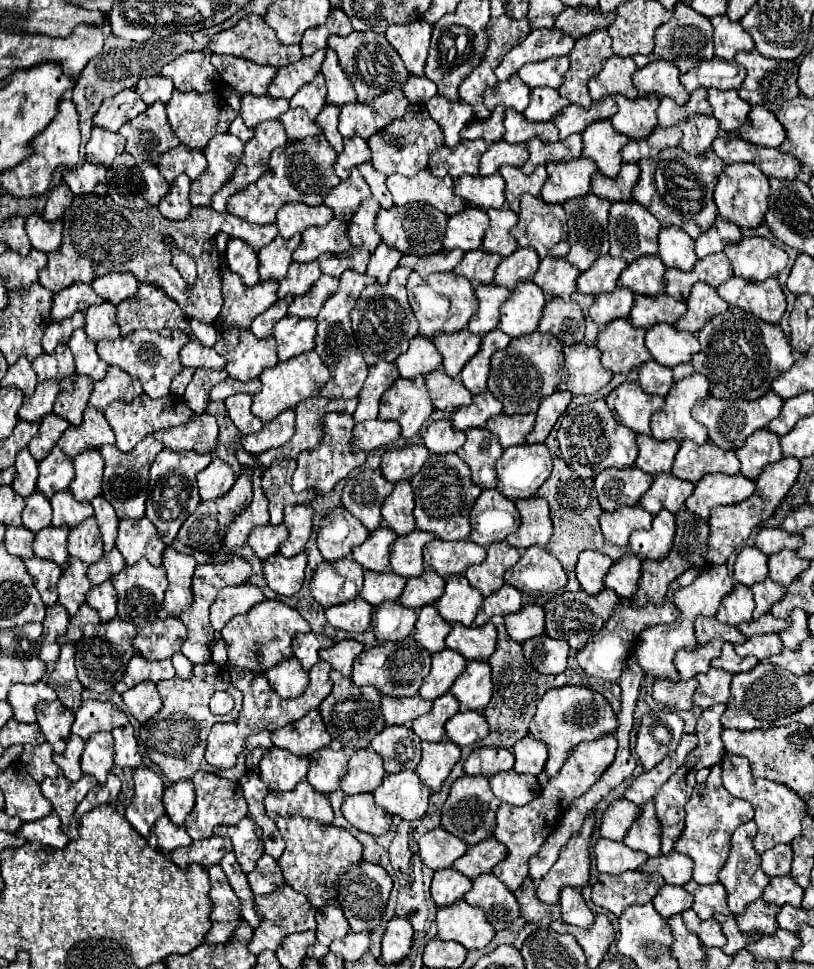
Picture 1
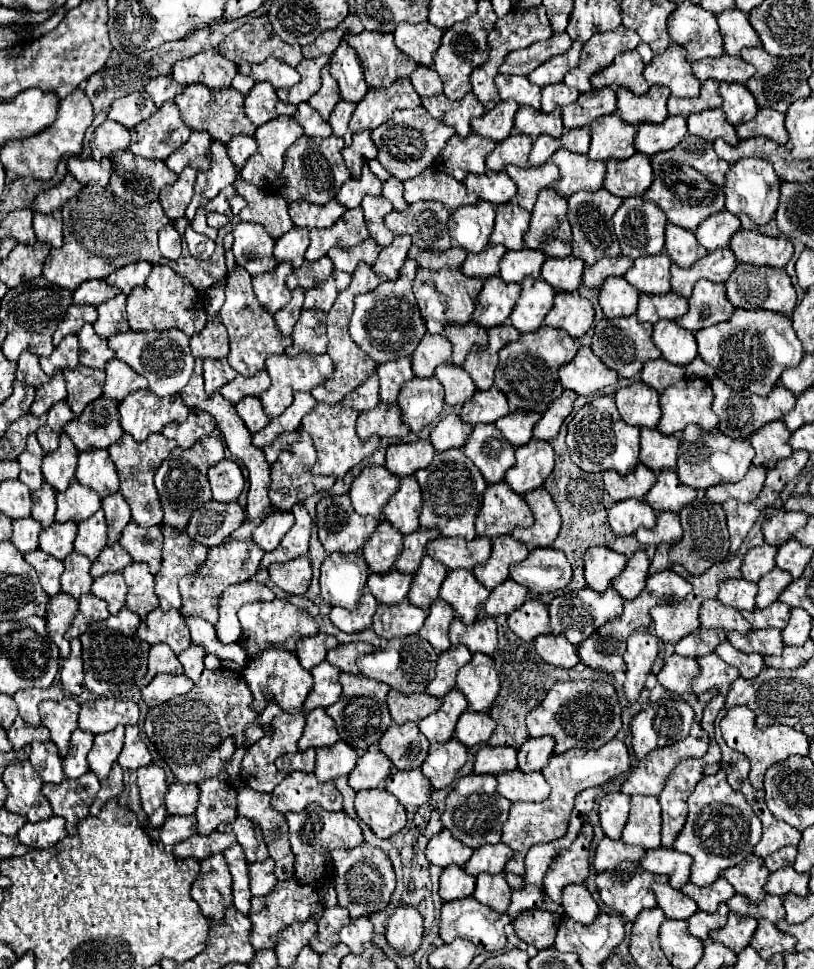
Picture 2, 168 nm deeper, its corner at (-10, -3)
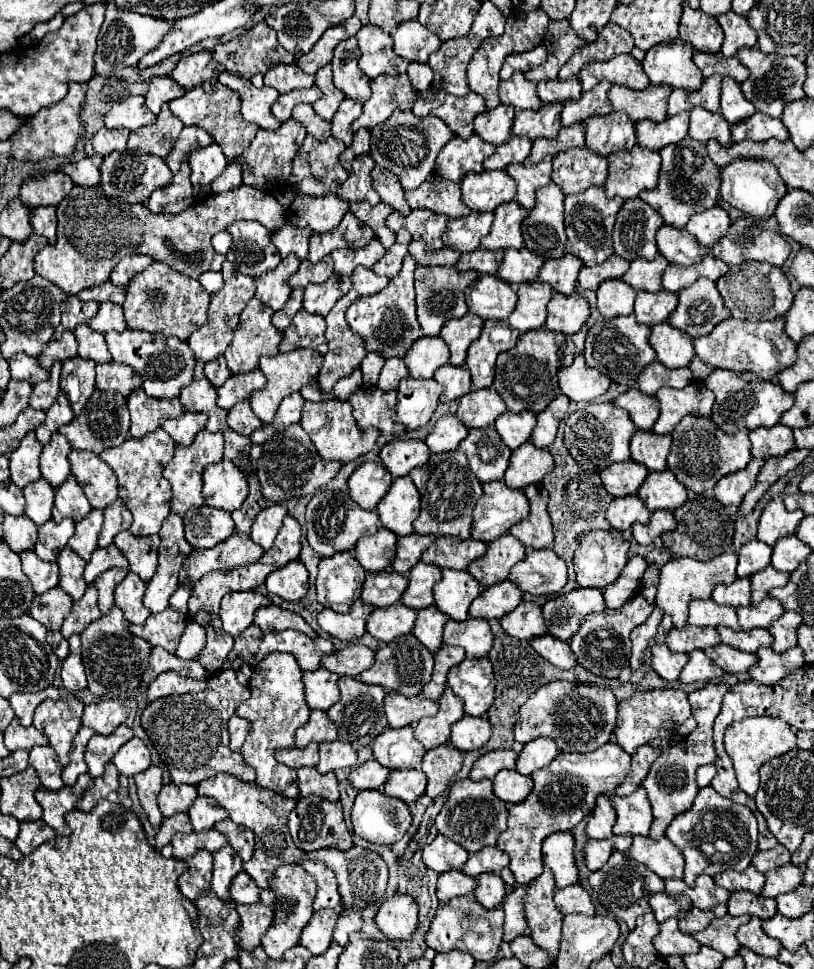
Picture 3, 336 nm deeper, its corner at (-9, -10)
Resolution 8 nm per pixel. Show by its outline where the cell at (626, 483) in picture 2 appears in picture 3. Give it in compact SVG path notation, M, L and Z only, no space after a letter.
M611 463L605 471L601 471L603 487L613 497L629 497L637 495L641 483L647 479L649 469L641 467L641 463Z

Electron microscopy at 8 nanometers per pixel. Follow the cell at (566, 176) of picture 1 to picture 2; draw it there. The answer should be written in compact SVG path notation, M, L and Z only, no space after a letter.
M558 150L552 158L560 168L560 180L556 182L556 192L570 198L574 192L588 190L596 192L602 188L606 176L606 164L602 160L590 160L586 154L576 154L570 150Z

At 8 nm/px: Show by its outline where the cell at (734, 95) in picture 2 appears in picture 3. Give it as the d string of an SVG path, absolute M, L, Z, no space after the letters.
M723 77L723 87L721 87L721 115L727 119L729 125L741 123L749 119L755 113L755 107L751 101L743 97L743 91L739 83L731 77Z

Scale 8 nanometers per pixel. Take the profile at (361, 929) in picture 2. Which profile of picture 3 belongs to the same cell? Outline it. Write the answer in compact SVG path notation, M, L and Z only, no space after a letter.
M341 911L341 919L337 921L333 939L345 947L349 943L349 937L357 931L361 931L363 927L363 919L361 919L361 911Z

